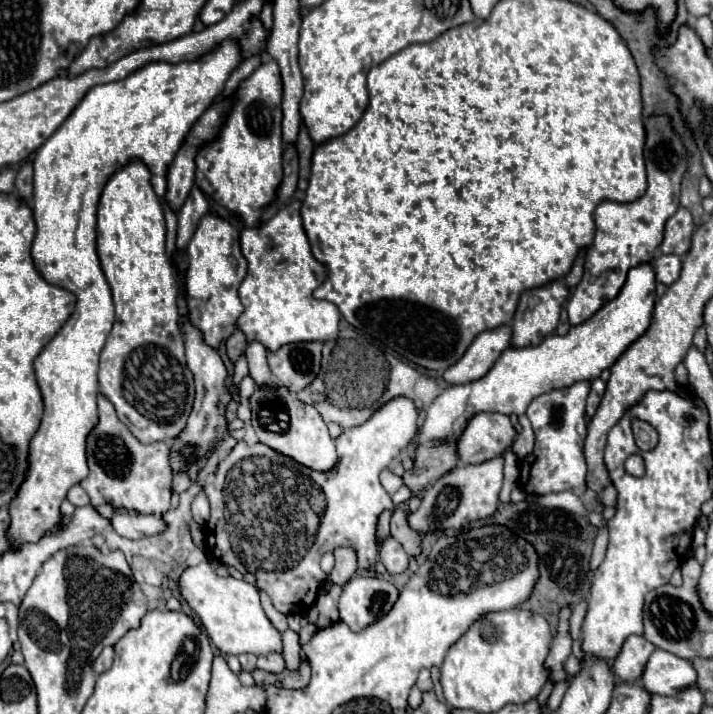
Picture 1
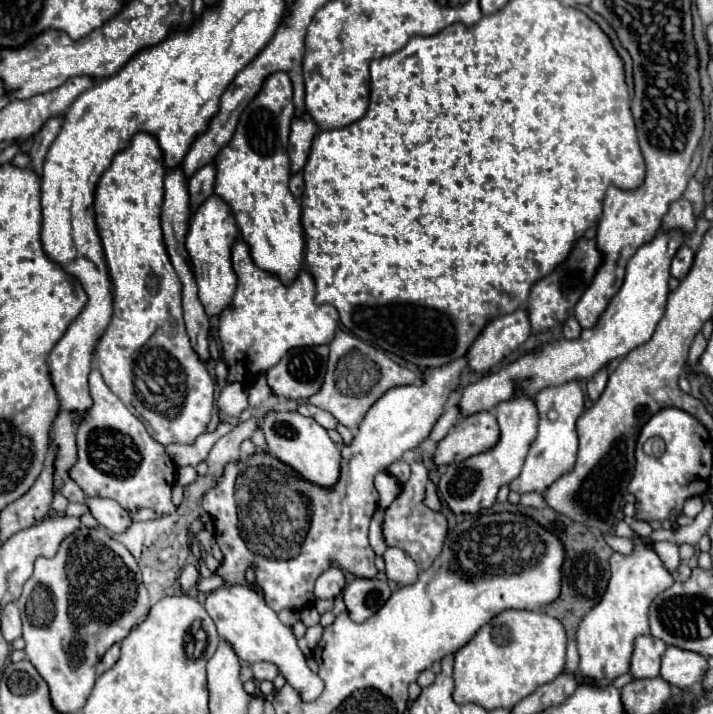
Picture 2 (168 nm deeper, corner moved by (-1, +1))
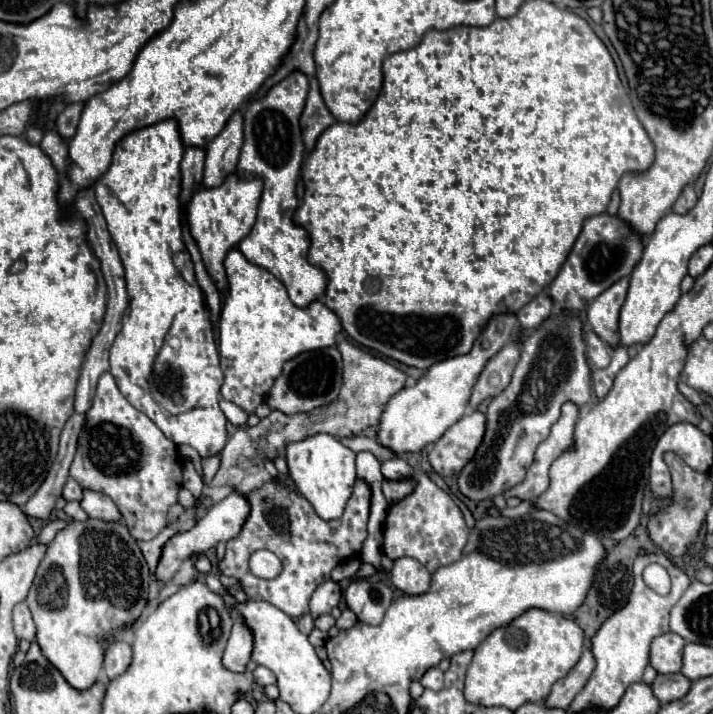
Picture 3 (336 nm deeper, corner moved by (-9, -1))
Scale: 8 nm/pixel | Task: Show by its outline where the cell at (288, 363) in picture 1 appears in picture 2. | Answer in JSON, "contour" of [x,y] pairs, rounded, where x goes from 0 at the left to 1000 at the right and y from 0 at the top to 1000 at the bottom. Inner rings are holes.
{"contour":[[[460,485],[412,487],[373,521],[373,535],[384,555],[432,560],[452,543],[457,507]]]}

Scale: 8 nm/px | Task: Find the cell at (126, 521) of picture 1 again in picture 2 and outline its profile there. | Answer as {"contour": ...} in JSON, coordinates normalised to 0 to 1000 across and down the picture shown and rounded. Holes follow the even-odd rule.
{"contour":[[[121,697],[121,706],[126,711],[126,720],[135,725],[135,731],[163,748],[174,745],[185,734],[180,717],[154,697]]]}

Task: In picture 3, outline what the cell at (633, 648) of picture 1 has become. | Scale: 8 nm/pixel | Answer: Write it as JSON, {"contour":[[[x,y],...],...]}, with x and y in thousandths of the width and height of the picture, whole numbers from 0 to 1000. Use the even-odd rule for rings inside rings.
{"contour":[[[934,885],[923,894],[917,894],[914,905],[912,905],[912,933],[923,944],[954,941],[959,902],[962,902],[962,896],[957,896],[945,885]]]}

